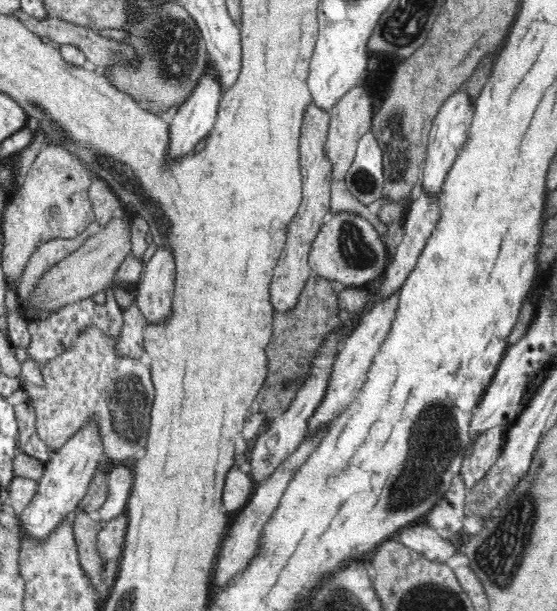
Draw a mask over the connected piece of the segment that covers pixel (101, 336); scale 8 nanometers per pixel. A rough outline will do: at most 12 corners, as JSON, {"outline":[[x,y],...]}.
{"outline":[[86,326],[23,382],[56,452],[98,421],[104,458],[146,448],[150,368]]}

